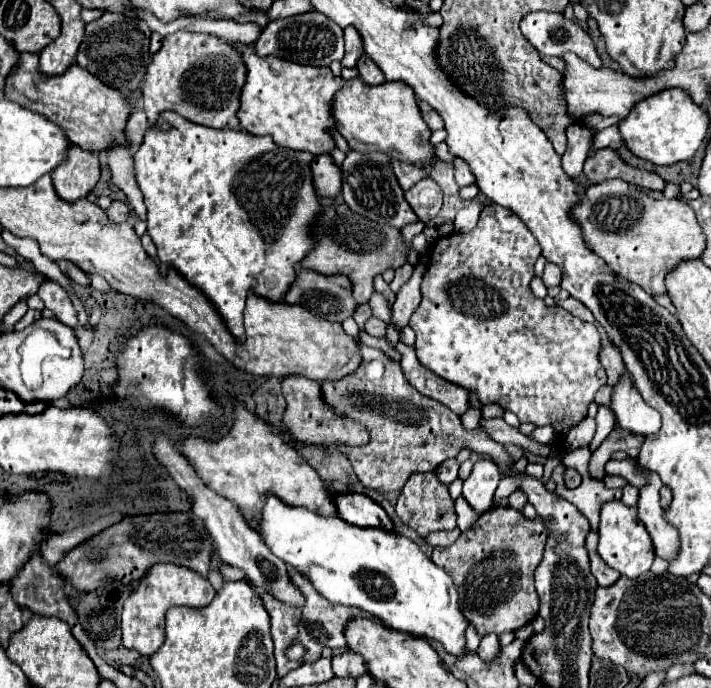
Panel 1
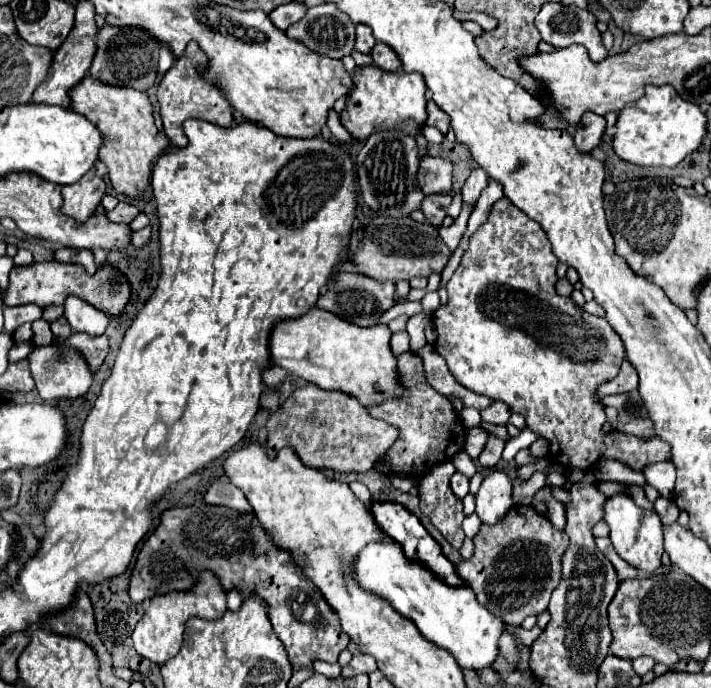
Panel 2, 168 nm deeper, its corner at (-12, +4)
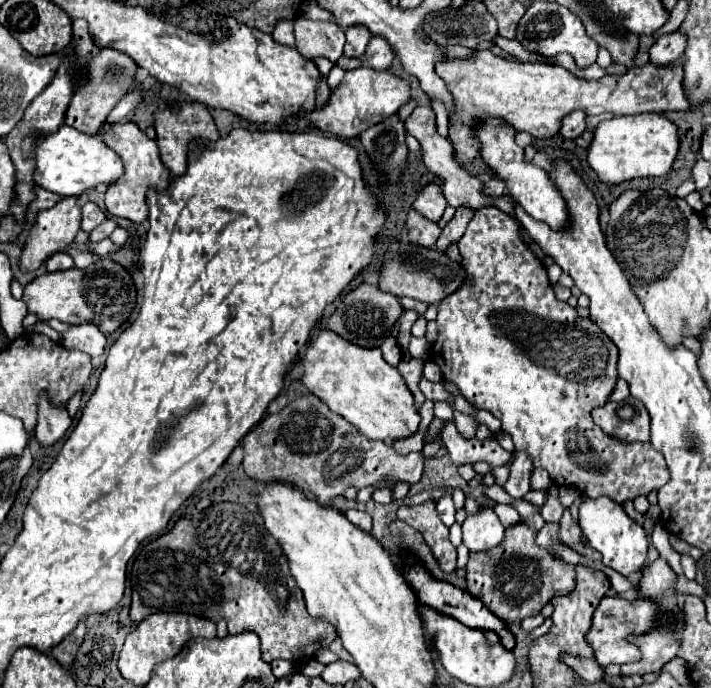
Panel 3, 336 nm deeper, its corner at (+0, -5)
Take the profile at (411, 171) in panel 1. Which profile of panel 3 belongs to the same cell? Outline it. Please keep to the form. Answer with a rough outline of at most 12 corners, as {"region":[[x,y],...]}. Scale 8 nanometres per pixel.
{"region":[[428,183],[412,205],[420,215],[440,221],[448,207],[442,189]]}

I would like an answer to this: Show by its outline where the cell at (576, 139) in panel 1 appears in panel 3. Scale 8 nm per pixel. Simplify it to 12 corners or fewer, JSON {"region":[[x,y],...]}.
{"region":[[580,111],[562,121],[562,137],[576,139],[586,129]]}

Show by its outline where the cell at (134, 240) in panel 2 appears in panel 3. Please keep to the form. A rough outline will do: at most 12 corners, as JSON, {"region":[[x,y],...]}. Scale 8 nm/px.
{"region":[[110,239],[100,243],[88,243],[96,255],[106,255],[118,251]]}

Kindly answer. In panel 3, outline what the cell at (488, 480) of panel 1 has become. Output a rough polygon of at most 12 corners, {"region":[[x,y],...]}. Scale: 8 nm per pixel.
{"region":[[482,505],[462,523],[464,545],[476,553],[496,547],[504,527]]}

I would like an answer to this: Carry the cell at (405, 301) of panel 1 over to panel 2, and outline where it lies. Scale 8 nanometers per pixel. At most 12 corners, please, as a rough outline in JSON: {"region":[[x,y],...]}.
{"region":[[428,292],[422,298],[426,314],[434,314],[440,306],[438,292]]}

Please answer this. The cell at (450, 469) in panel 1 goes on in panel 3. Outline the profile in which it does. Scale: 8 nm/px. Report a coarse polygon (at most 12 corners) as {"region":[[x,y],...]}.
{"region":[[450,493],[436,503],[438,515],[446,527],[454,523],[454,501]]}

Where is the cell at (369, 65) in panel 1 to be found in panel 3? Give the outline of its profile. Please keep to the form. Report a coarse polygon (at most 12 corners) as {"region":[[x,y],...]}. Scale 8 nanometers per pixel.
{"region":[[372,37],[362,59],[376,71],[390,69],[394,53]]}

